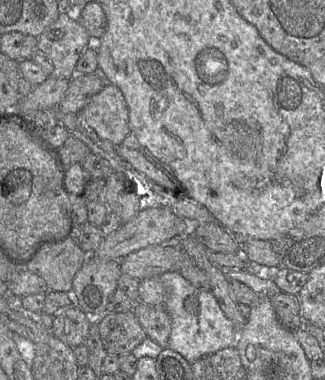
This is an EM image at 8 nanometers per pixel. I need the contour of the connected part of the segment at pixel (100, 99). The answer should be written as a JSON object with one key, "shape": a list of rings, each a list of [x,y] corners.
{"shape":[[[106,83],[79,114],[100,139],[115,147],[120,146],[130,133],[127,103],[120,89],[113,84]]]}

